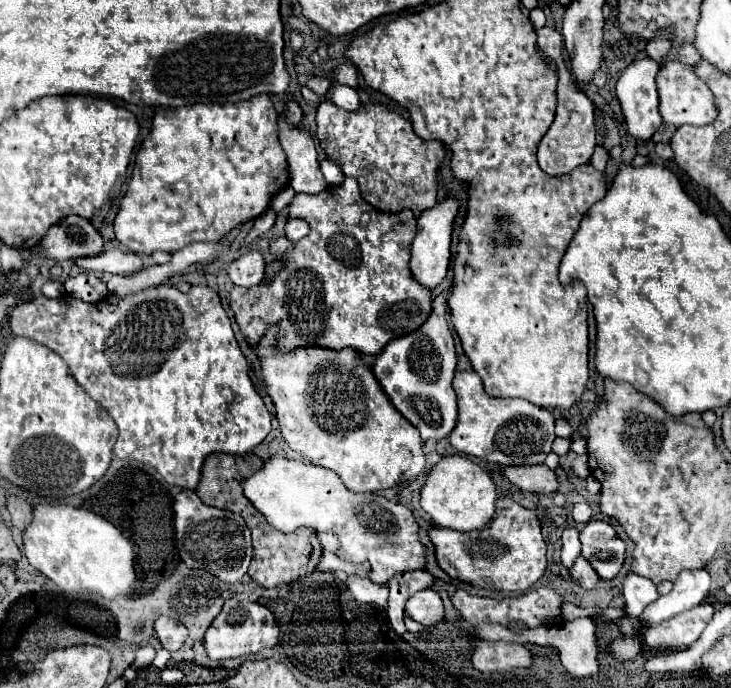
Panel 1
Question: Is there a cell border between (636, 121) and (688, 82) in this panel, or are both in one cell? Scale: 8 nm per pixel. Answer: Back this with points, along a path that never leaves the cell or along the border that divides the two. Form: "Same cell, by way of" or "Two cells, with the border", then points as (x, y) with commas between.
Two cells, with the border (662, 65), (657, 72), (655, 82), (660, 100), (658, 109), (664, 123)

